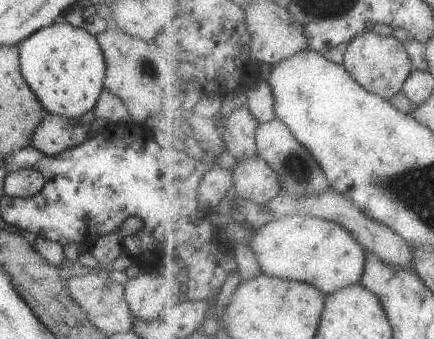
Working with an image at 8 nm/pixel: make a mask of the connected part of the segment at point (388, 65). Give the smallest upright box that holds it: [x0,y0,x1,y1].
[344,30,415,99]

